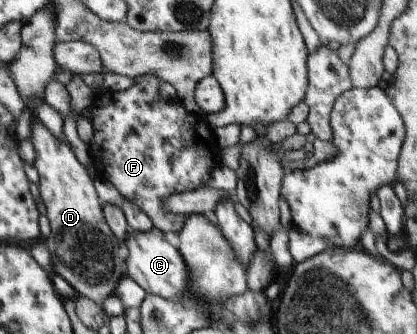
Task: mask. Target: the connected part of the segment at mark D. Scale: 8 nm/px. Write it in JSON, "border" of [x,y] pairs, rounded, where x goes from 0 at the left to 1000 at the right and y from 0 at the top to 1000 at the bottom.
{"border":[[[77,350],[72,380],[72,416],[84,452],[77,494],[91,518],[94,590],[108,620],[106,644],[120,680],[120,698],[103,716],[103,725],[120,769],[125,814],[149,829],[180,871],[182,886],[209,892],[245,919],[247,901],[271,883],[276,856],[300,823],[302,751],[254,671],[223,545],[201,497],[180,473],[170,440],[158,437],[153,425],[137,422],[98,365],[79,362],[82,353]]]}

